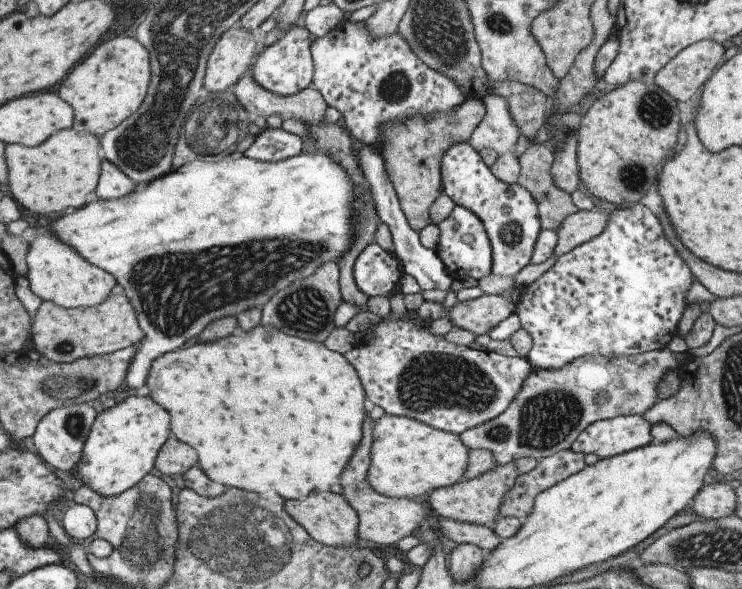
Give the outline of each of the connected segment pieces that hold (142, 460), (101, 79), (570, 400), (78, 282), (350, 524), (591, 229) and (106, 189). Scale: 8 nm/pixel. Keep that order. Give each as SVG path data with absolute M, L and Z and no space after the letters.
M129 396L96 414L72 474L99 496L117 496L140 482L153 468L159 448L170 434L169 414L148 397Z
M115 36L95 46L73 72L65 76L58 96L73 112L72 130L101 137L124 122L146 96L150 82L148 52L135 37Z
M667 348L648 351L645 353L638 353L635 355L586 355L568 364L565 364L559 369L535 369L532 368L532 372L525 378L521 389L517 392L517 395L511 400L511 403L507 406L506 410L503 410L502 414L499 414L496 418L486 421L477 427L465 430L461 435L458 436L460 442L465 444L466 448L469 449L484 449L485 451L491 452L493 456L493 462L495 465L501 466L501 464L508 464L509 462L518 460L519 458L528 458L539 460L547 456L552 456L557 452L568 450L573 444L573 440L577 439L577 436L589 425L596 421L603 421L606 419L613 419L620 415L643 415L651 406L654 406L659 398L656 396L657 384L660 382L663 376L670 371L678 370L680 367L690 359L687 354L684 360L680 363L679 360L675 359L673 353L669 352Z
M29 230L24 236L30 244L26 254L26 280L31 293L40 301L48 301L63 309L93 307L104 302L116 286L113 276L88 264L68 245L56 240L46 230Z
M317 491L310 493L303 501L285 500L283 502L285 512L289 514L309 534L309 537L318 543L340 547L341 545L355 545L367 547L369 543L363 543L357 538L357 524L359 518L355 510L345 502L345 498L329 491Z
M594 208L567 216L554 231L556 242L552 251L552 258L557 259L568 254L573 248L598 236L604 228L609 213L608 210L601 211Z
M102 160L97 185L92 198L98 200L117 199L123 197L134 188L135 184L127 179L113 164Z

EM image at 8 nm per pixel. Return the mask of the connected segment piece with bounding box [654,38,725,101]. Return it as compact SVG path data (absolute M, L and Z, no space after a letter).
M699 40L682 48L654 77L654 84L675 101L688 101L713 73L724 46L713 40Z

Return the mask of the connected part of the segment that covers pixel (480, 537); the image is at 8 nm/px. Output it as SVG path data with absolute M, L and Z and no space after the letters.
M437 518L439 524L439 532L441 537L455 542L455 544L474 544L480 549L486 550L487 555L492 551L497 544L500 543L500 538L487 526L461 523L447 518Z

